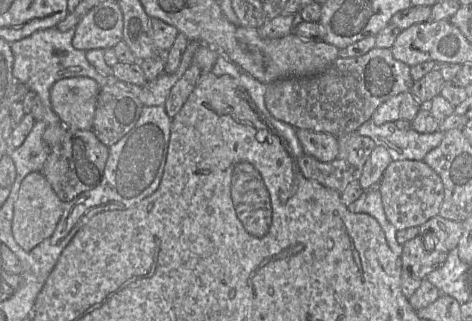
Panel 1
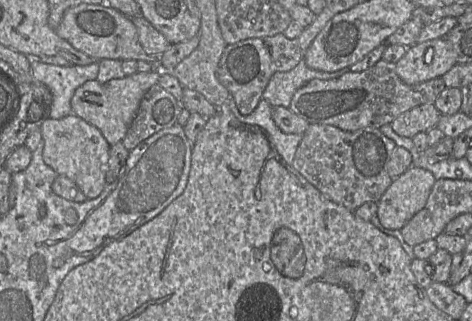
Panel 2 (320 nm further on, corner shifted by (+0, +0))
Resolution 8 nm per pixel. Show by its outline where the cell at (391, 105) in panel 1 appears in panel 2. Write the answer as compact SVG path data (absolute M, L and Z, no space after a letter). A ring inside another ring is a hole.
M423 104L400 114L390 125L398 135L413 138L419 132L437 127L441 116L434 104Z

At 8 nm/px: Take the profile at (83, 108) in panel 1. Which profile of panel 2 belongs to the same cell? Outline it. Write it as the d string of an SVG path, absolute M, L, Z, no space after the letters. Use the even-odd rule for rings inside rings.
M162 70L139 72L105 83L90 80L75 90L71 99L73 114L98 128L110 145L122 142L135 118L140 102L153 85L158 84Z

